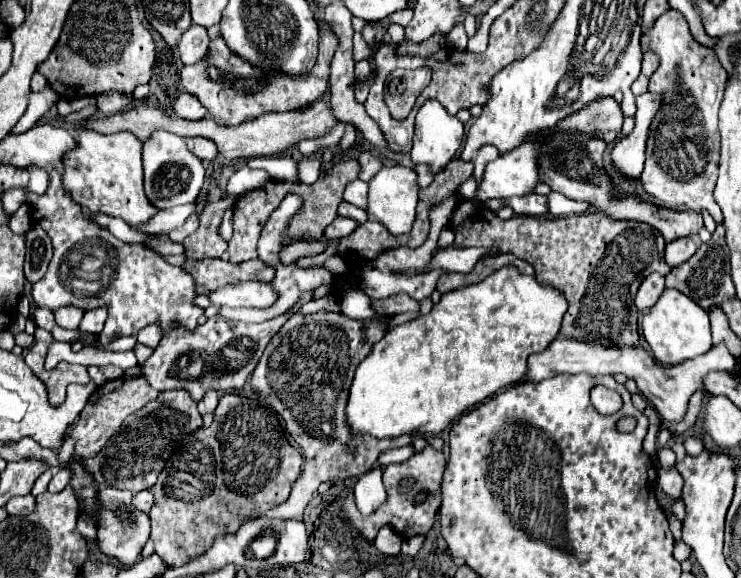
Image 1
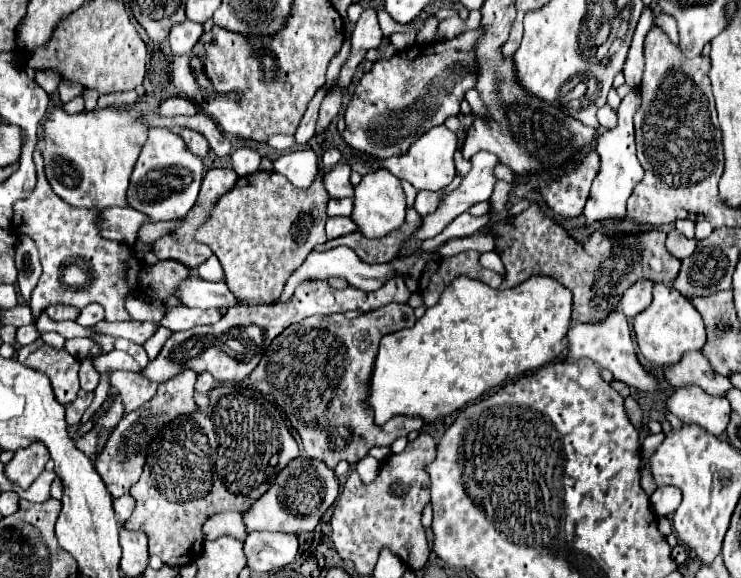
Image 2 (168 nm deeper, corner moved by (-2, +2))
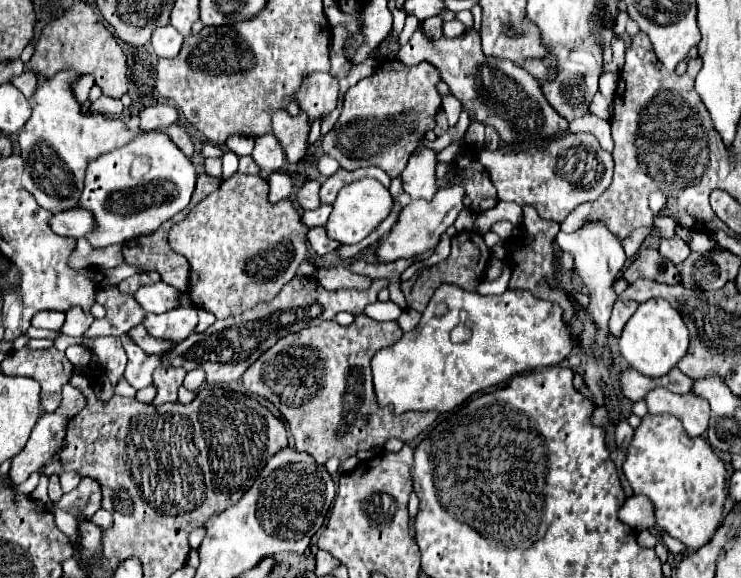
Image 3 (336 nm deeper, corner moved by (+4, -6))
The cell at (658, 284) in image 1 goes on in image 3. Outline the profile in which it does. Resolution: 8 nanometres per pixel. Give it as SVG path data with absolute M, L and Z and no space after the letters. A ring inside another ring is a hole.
M617 301L613 305L611 319L609 319L609 333L613 337L621 335L621 327L625 327L625 323L629 321L629 317L633 315L635 309L637 309L637 303L633 303L633 301Z

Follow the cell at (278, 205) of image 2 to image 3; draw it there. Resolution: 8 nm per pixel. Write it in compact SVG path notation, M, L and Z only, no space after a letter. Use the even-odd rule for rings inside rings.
M235 173L233 177L225 179L209 197L199 201L183 221L171 227L169 245L189 261L191 273L187 293L195 309L205 309L217 319L241 315L241 311L253 307L255 303L273 299L273 295L277 295L277 291L281 291L281 287L295 277L299 263L307 259L307 227L301 223L297 209L289 199L271 205L267 201L267 189L269 185L259 175Z

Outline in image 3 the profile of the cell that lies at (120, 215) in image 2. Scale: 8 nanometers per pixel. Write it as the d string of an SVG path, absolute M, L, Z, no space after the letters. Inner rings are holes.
M81 209L53 211L53 215L49 217L49 227L57 235L79 239L85 237L89 231L93 231L93 219L89 219L89 211L81 211Z

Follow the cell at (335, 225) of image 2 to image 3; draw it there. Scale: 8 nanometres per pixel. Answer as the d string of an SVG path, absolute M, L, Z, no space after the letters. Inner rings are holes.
M313 227L307 231L307 243L309 247L317 253L317 255L325 255L325 253L331 253L339 247L339 243L333 243L327 235L325 235L325 229L323 227Z

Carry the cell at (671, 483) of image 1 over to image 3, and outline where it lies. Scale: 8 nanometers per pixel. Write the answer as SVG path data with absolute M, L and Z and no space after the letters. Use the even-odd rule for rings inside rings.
M645 495L627 497L619 509L619 519L633 527L633 531L651 529L655 525L653 507L649 507L649 499L645 499Z

